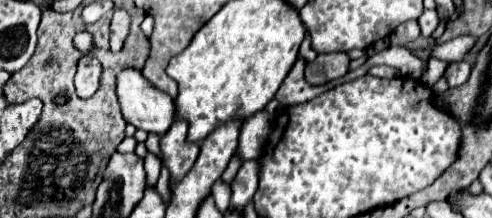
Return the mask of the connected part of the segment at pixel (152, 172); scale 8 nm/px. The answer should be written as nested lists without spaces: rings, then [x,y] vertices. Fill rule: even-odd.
[[[148,153],[146,161],[144,161],[144,167],[146,167],[146,189],[154,189],[156,181],[158,181],[158,175],[160,175],[160,169],[162,169],[162,163],[160,163],[158,157]]]

